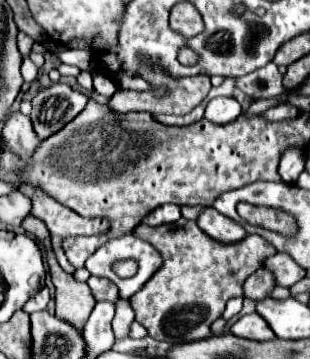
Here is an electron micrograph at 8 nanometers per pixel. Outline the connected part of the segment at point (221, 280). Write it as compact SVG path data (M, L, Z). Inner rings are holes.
M170 223L162 227L138 225L138 229L134 231L162 253L164 263L158 269L158 273L154 273L154 277L140 289L140 293L134 293L134 297L130 297L130 305L136 313L136 321L148 329L148 335L168 343L188 343L210 337L210 325L222 315L226 303L234 297L244 297L242 285L248 279L248 275L262 267L268 255L274 255L274 247L258 235L248 235L236 243L220 243L206 235L194 223Z

